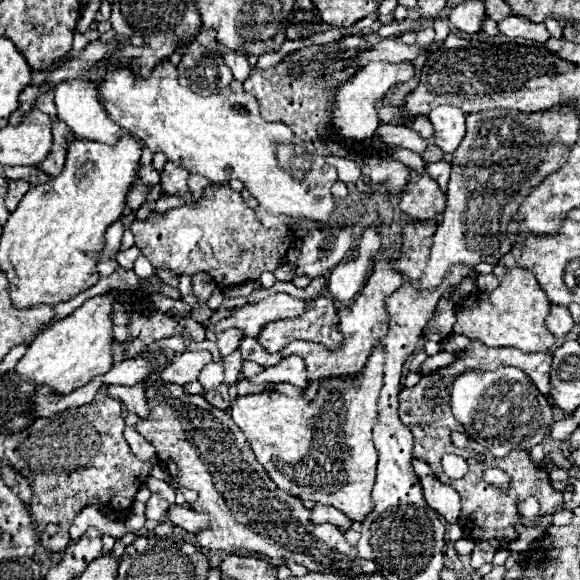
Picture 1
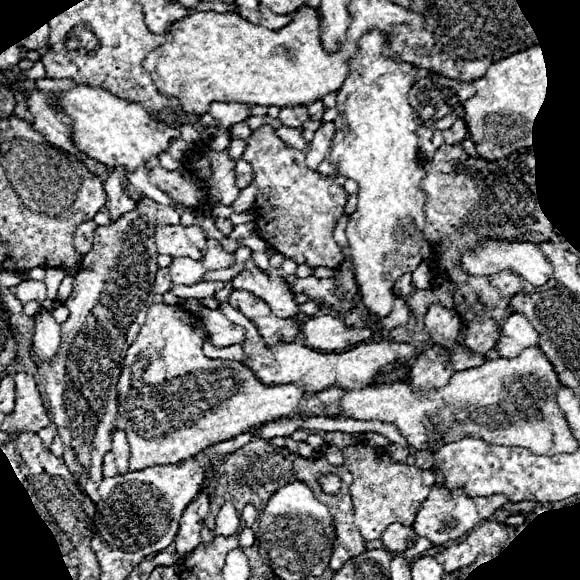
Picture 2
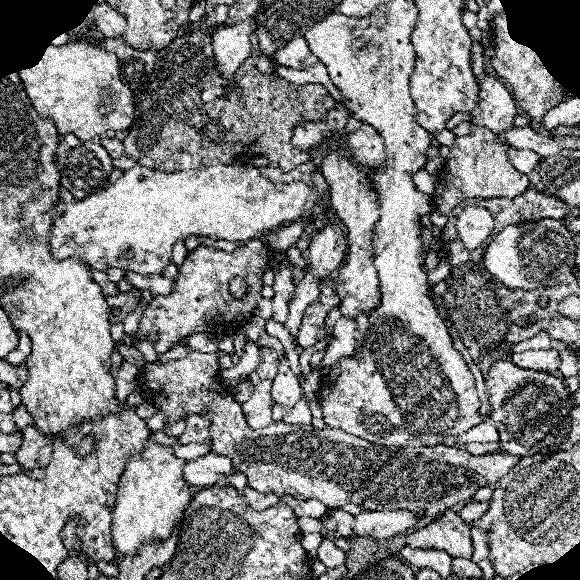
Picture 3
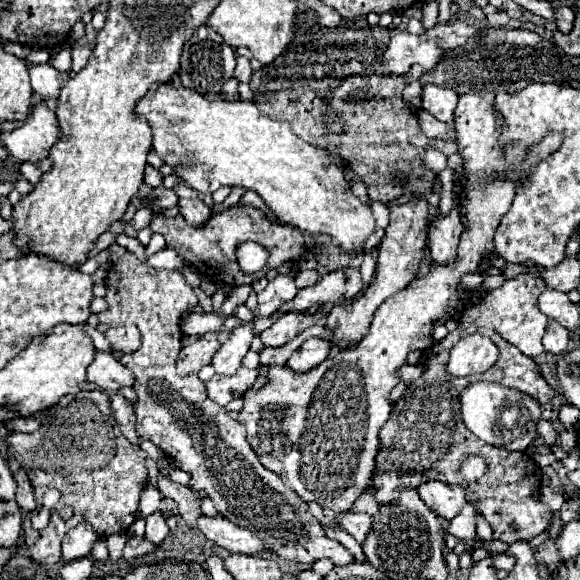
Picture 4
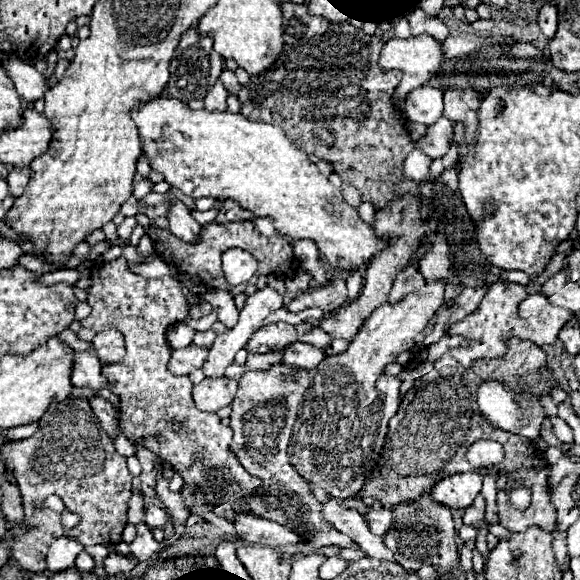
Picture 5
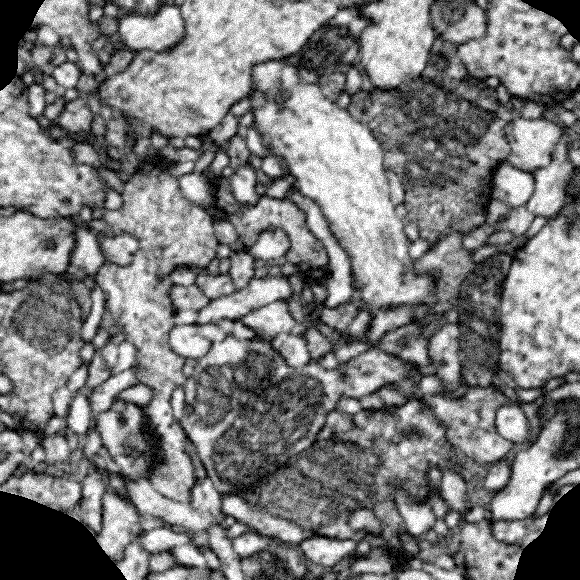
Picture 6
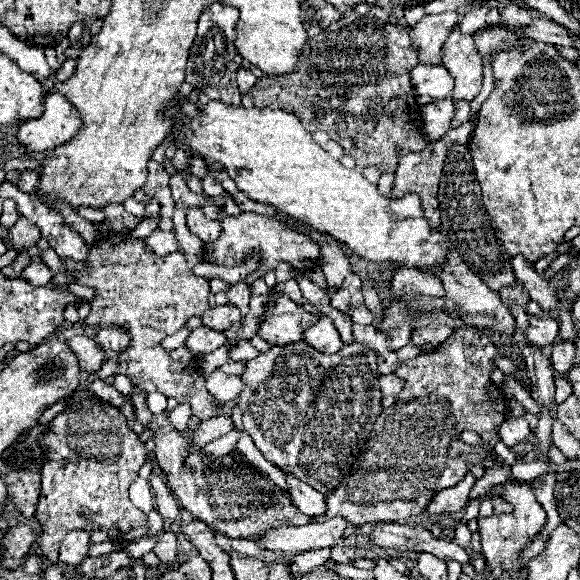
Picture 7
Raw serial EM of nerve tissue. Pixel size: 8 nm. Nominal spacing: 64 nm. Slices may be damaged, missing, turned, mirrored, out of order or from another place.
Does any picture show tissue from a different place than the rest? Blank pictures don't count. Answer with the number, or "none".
none

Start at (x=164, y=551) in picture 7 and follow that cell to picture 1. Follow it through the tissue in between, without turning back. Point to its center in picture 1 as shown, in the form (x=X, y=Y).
(x=156, y=508)

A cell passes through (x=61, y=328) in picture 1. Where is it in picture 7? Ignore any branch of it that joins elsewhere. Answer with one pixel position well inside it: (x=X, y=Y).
(x=15, y=400)

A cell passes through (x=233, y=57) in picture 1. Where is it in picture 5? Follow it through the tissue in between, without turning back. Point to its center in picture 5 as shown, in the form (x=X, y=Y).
(x=228, y=77)

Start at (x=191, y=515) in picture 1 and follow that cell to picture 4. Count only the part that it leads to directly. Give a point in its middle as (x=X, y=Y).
(x=221, y=532)

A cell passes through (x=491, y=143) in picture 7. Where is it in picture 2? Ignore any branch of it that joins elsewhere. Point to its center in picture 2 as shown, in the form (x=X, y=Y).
(x=481, y=469)

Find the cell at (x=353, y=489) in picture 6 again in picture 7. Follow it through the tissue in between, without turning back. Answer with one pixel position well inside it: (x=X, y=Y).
(x=412, y=454)

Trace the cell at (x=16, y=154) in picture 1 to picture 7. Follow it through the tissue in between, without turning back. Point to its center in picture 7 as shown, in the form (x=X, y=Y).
(x=60, y=122)

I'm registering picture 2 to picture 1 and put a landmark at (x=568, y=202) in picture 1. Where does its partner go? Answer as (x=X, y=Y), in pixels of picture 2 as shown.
(x=509, y=482)

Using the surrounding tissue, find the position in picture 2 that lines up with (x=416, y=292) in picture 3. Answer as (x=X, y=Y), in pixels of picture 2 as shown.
(x=271, y=415)

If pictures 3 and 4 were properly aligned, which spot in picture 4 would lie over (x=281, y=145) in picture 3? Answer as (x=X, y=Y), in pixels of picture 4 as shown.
(x=374, y=171)

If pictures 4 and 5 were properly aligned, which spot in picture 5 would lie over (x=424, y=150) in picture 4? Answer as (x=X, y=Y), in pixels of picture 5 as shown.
(x=411, y=159)

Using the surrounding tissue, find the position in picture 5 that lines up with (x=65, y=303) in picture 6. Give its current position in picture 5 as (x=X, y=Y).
(x=86, y=419)

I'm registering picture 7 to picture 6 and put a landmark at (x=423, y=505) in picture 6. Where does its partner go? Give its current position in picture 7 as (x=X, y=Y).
(x=510, y=414)

